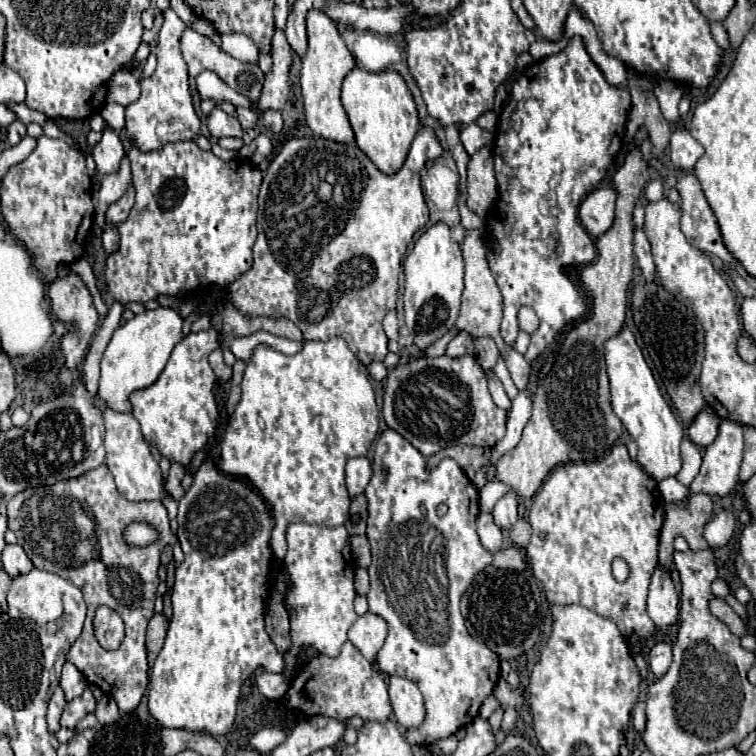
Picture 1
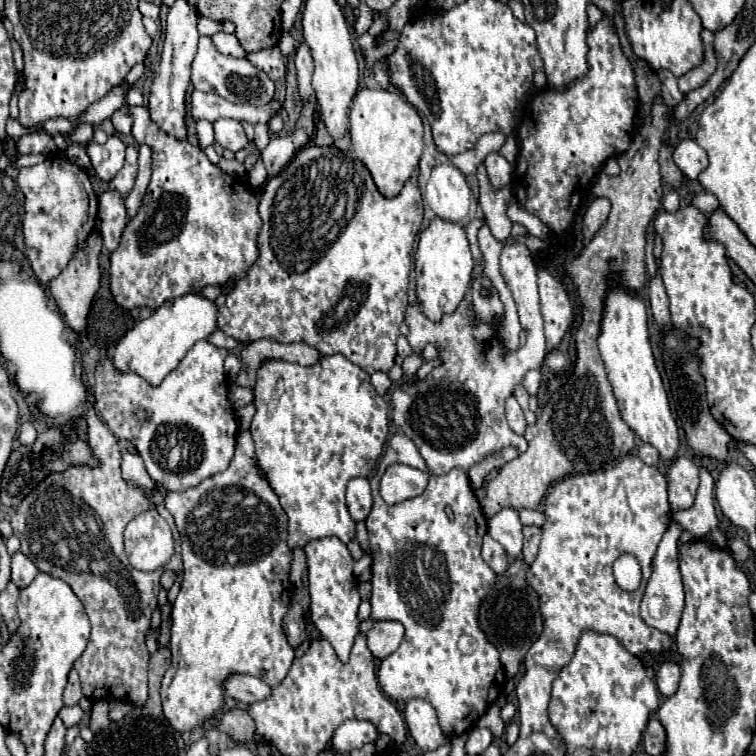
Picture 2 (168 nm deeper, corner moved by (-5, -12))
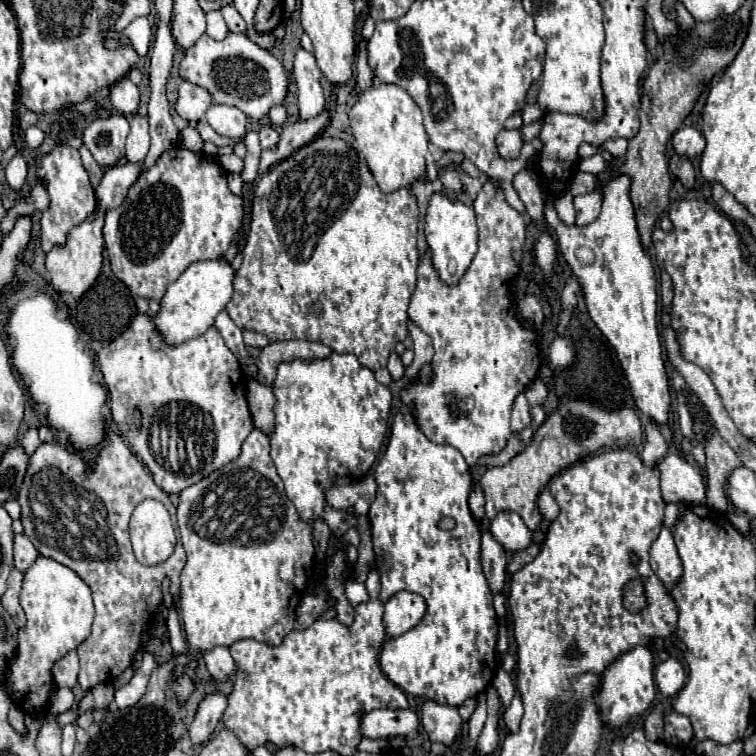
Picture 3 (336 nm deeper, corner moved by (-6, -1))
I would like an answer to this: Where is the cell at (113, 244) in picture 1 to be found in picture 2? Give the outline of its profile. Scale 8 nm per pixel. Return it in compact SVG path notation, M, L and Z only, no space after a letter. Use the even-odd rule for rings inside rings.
M107 190L99 194L99 230L103 234L103 246L107 250L115 250L119 244L119 236L127 224L127 210L125 200L119 192Z

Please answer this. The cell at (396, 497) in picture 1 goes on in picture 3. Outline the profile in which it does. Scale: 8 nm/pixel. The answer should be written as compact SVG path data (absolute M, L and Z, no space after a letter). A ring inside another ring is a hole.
M398 413L392 421L390 441L386 453L374 469L378 483L378 493L370 505L370 525L372 525L372 543L376 553L376 569L380 575L380 601L386 603L398 591L418 593L426 601L426 613L422 621L412 627L408 633L388 639L380 653L380 667L384 675L402 691L410 695L426 695L428 699L460 707L466 699L480 695L490 685L498 653L498 621L492 607L492 591L482 571L480 559L480 523L468 507L468 497L472 491L472 475L460 451L446 445L436 445L416 425L416 419L410 413ZM452 517L456 527L446 531L440 529L440 519Z

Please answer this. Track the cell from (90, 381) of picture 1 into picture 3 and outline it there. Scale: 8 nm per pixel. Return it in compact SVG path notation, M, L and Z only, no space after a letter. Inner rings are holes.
M112 431L106 433L106 445L96 455L92 471L88 461L80 457L80 451L68 451L58 443L42 443L30 457L18 503L22 507L24 535L32 545L36 545L38 553L72 569L92 591L96 617L90 637L78 647L78 685L88 691L98 683L108 683L120 677L132 663L140 633L162 603L160 583L164 579L164 569L172 585L180 585L178 581L186 563L186 553L180 545L176 506L168 499L168 493L152 481L152 475L146 471L140 457L134 455L124 439ZM80 461L84 463L82 475ZM147 498L161 501L170 509L178 539L176 553L172 553L162 565L154 567L136 561L128 537L130 515L134 507Z

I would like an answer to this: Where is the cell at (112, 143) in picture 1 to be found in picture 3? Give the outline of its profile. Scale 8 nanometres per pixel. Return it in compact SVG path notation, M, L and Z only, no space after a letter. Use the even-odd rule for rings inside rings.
M120 113L108 119L94 119L84 129L84 145L100 167L112 167L124 157L124 143L130 131L128 119Z

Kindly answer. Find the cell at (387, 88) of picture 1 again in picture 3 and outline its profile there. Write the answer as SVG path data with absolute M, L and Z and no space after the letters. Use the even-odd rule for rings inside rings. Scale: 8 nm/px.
M376 83L376 85L372 85L372 87L368 87L366 91L360 93L360 97L354 103L354 107L350 109L348 117L350 117L354 147L368 161L368 167L370 167L370 171L372 171L372 175L374 175L382 193L392 193L400 187L406 187L406 185L414 183L418 177L424 175L424 171L426 171L424 157L428 153L428 135L424 131L422 113L418 109L418 105L414 103L414 99L404 89L400 89L398 85Z

